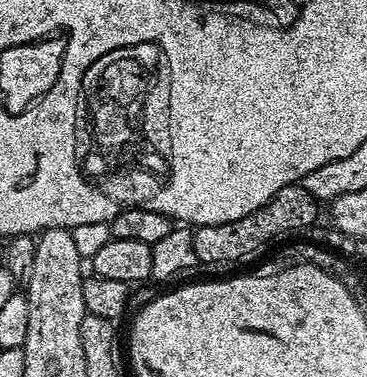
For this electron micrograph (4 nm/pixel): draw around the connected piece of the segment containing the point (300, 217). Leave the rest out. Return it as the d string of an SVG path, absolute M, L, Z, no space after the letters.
M296 183L289 187L281 187L277 195L269 199L257 211L245 215L245 219L237 219L233 223L221 223L220 225L200 225L193 232L193 251L197 251L199 265L231 265L234 261L247 261L250 257L255 257L266 245L271 245L274 241L279 241L282 237L291 237L294 233L299 233L302 229L307 229L319 217L320 202L316 201L309 191L305 191L302 184Z

